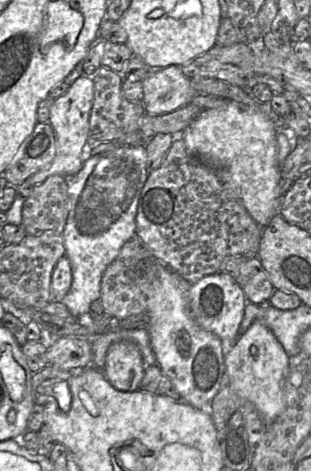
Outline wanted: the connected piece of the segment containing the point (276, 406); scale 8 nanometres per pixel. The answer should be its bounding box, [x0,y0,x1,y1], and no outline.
[224,320,289,422]

